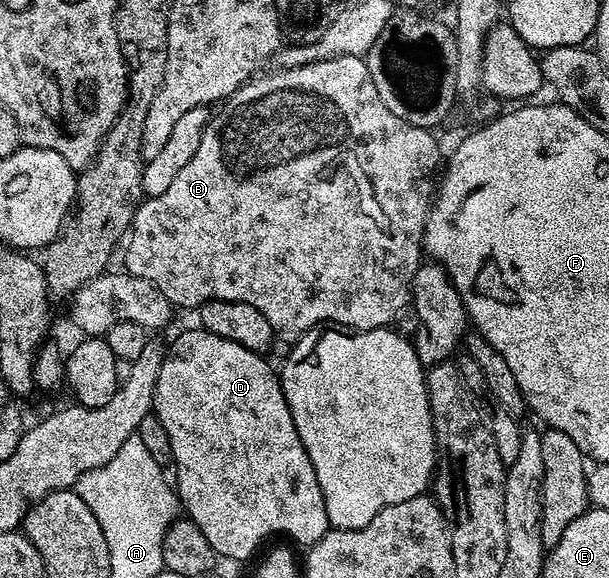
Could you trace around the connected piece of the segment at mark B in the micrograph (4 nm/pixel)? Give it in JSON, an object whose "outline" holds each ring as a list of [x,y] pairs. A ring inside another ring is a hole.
{"outline":[[[337,56],[292,70],[279,68],[276,71],[276,74],[271,74],[268,78],[252,77],[226,99],[221,106],[223,111],[216,118],[214,115],[203,129],[201,144],[197,147],[193,160],[189,160],[189,164],[181,168],[181,173],[173,179],[169,189],[161,192],[161,196],[144,197],[139,203],[139,207],[135,209],[135,218],[131,221],[131,240],[123,254],[122,269],[161,288],[163,295],[175,308],[198,308],[209,300],[233,300],[253,304],[253,308],[257,308],[257,312],[261,312],[261,316],[269,320],[275,336],[292,344],[314,326],[324,324],[350,328],[355,332],[390,327],[395,317],[408,309],[412,301],[411,285],[425,254],[423,233],[427,215],[431,213],[433,205],[433,179],[441,166],[439,142],[431,135],[434,133],[428,127],[409,124],[401,120],[401,116],[393,116],[393,112],[385,108],[385,102],[381,100],[381,96],[377,96],[377,88],[373,88],[373,80],[363,58]]]}

